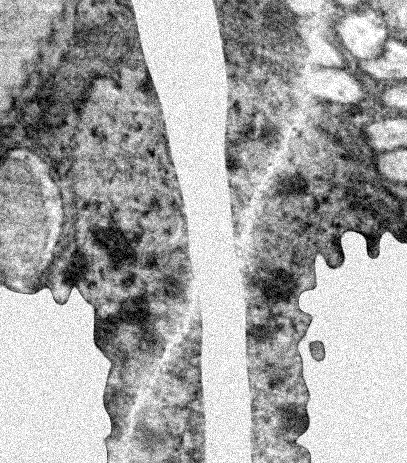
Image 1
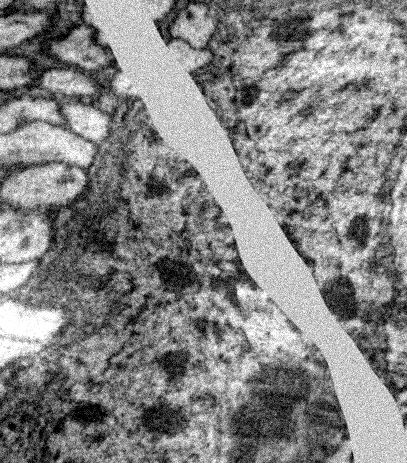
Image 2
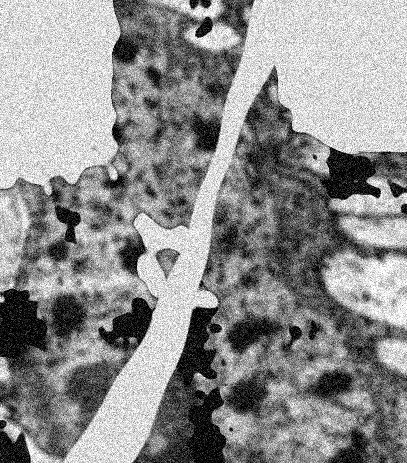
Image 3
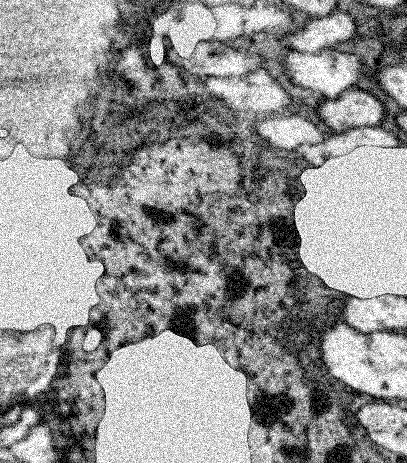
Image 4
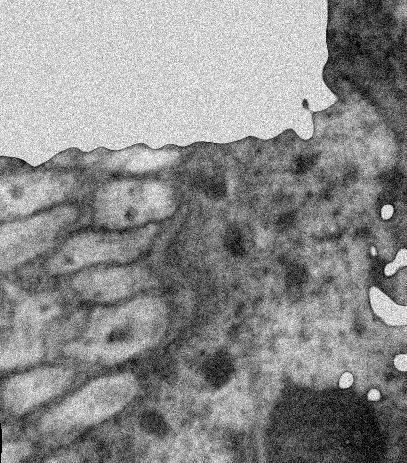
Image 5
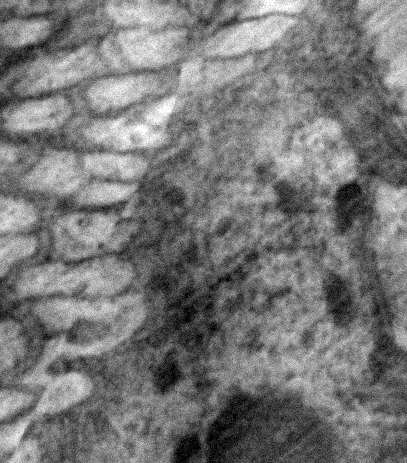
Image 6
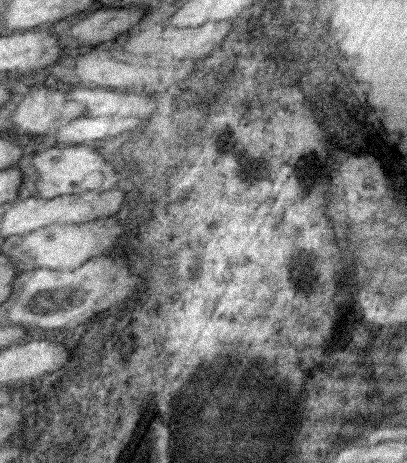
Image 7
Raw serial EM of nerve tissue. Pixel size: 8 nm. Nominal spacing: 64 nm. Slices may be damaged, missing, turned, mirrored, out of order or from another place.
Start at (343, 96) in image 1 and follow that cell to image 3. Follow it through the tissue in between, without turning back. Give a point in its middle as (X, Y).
(218, 36)

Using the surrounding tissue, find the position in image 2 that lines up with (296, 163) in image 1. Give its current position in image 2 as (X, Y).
(148, 168)

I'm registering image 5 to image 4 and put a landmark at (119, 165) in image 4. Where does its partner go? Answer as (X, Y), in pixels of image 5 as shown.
(368, 92)

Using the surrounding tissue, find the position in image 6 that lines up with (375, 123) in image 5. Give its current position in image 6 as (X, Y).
(337, 138)

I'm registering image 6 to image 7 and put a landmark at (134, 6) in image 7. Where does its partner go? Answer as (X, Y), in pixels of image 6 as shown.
(165, 70)

